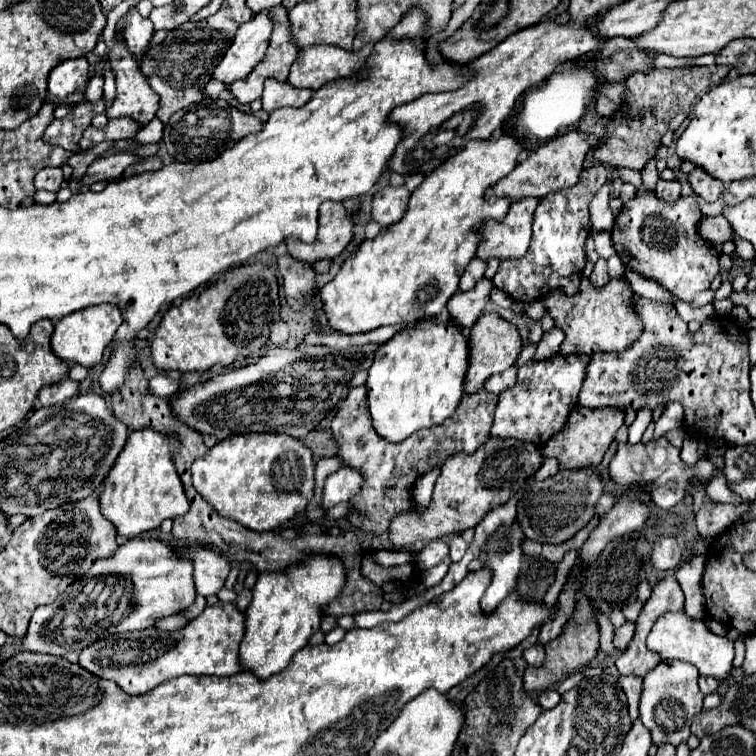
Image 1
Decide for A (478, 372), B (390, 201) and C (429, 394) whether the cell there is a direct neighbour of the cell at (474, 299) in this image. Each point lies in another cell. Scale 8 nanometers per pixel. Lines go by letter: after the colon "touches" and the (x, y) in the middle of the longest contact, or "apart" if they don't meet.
A: touches (475, 321)
B: apart
C: touches (458, 323)

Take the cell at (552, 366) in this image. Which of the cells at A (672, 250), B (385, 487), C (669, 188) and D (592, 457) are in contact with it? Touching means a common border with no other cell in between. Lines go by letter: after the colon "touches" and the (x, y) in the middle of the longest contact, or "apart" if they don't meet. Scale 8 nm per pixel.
A: apart
B: touches (498, 400)
C: apart
D: touches (561, 427)

